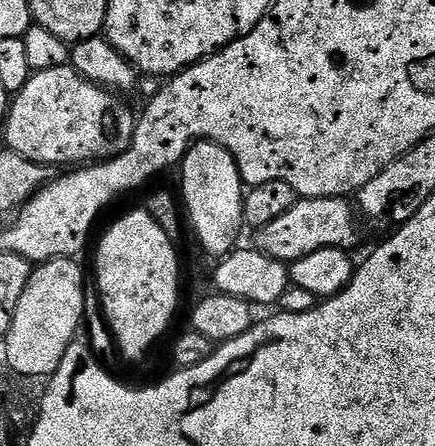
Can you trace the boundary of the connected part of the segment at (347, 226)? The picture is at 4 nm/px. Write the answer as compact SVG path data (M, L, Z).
M297 198L294 209L282 213L270 225L259 228L255 232L255 250L266 257L292 264L309 253L318 253L318 249L342 247L352 249L360 239L360 231L356 228L357 212L347 198L342 199L301 199Z

